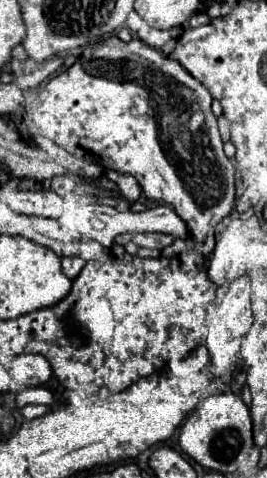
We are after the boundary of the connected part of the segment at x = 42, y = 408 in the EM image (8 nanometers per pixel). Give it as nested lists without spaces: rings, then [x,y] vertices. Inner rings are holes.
[[[27,405],[27,407],[23,407],[23,409],[21,409],[21,413],[23,413],[23,417],[25,417],[25,419],[41,417],[41,415],[45,415],[47,411],[49,411],[49,405]]]

